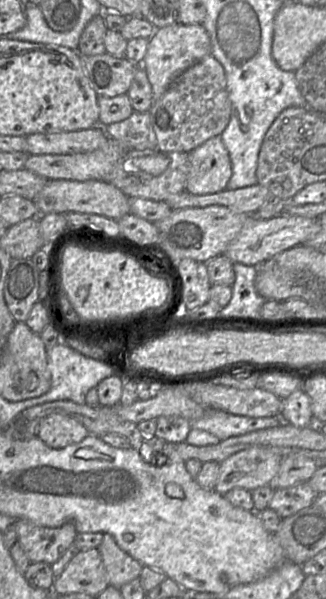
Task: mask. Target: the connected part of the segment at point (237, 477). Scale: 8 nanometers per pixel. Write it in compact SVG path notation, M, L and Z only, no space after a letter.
M254 446L231 455L220 463L220 473L217 484L215 486L215 491L224 495L234 488L242 488L248 491L253 491L258 487L269 485L271 480L276 476L279 471L283 454L288 453L289 452L280 452L279 449L273 449L272 447Z

